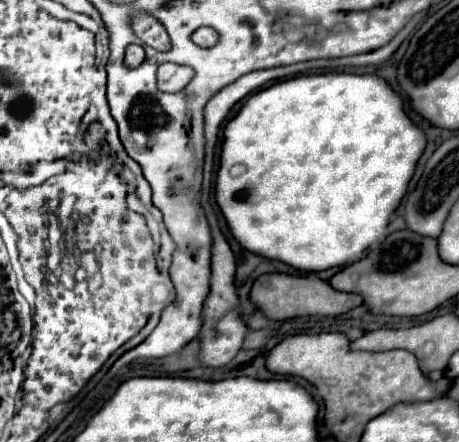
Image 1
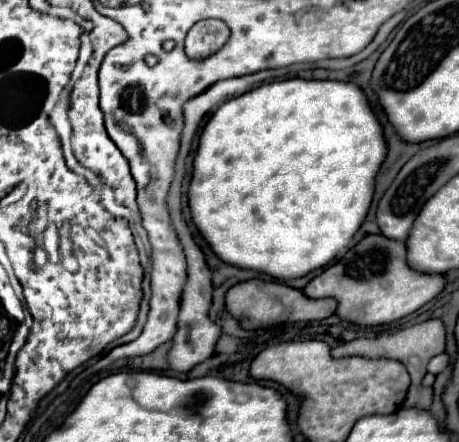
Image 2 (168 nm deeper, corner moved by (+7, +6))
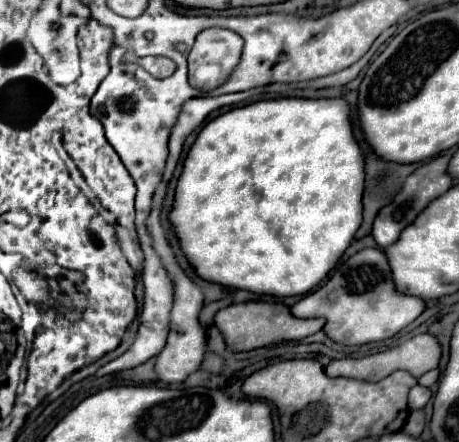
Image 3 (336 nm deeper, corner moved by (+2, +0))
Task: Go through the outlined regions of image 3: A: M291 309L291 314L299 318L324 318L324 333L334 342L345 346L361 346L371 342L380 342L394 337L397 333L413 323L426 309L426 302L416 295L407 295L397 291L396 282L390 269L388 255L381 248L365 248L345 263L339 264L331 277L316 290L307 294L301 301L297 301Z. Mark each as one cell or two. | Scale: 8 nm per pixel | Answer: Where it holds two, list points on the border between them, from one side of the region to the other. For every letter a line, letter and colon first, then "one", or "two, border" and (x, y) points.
A: one

